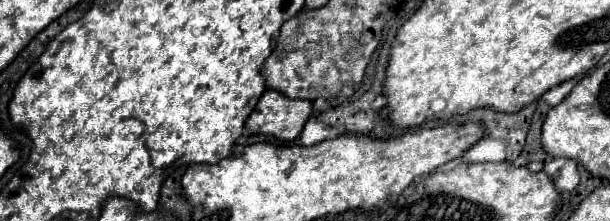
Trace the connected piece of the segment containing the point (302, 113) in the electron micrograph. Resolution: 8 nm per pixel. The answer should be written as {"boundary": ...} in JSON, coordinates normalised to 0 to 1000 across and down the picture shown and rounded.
{"boundary":[[[436,407],[403,543],[403,579],[413,606],[446,606],[456,633],[479,643],[492,615],[508,516],[508,452],[475,452],[456,407]]]}

